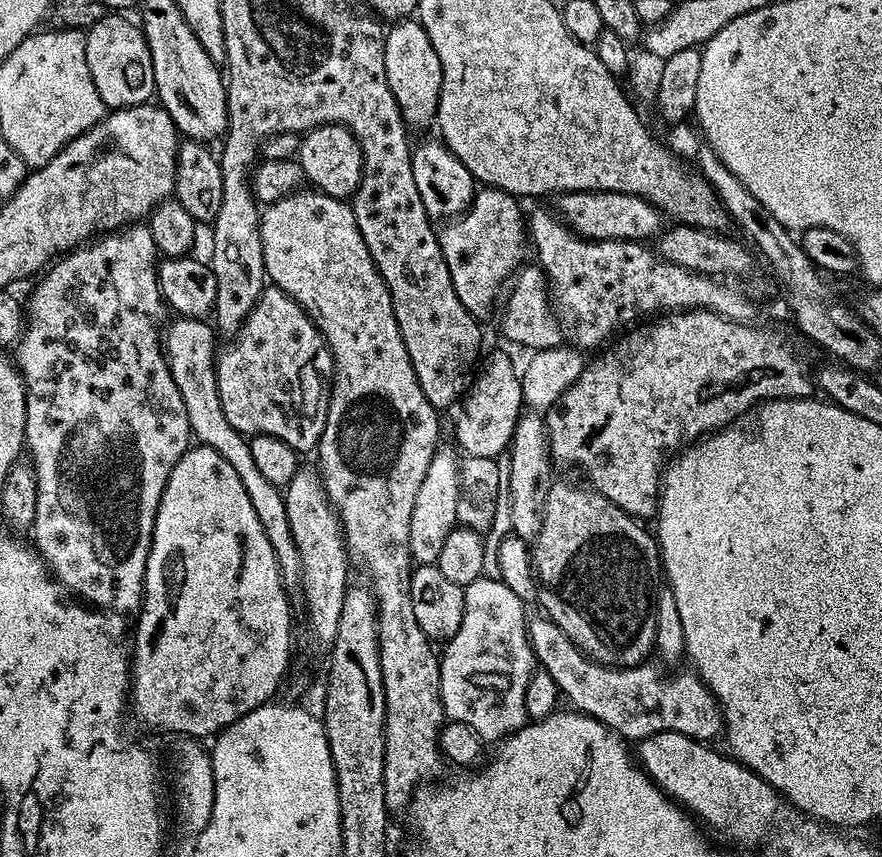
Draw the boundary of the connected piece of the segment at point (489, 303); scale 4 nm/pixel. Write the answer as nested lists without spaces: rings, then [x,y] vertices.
[[[484,186],[473,196],[465,212],[451,217],[443,225],[445,228],[439,229],[440,249],[450,270],[450,282],[454,282],[458,302],[474,317],[485,318],[491,314],[506,281],[525,263],[526,216],[520,213],[520,204],[509,192]]]

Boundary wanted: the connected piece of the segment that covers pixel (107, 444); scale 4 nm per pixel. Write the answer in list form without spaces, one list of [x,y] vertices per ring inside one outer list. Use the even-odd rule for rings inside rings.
[[[133,222],[61,255],[35,281],[35,283],[37,282],[36,289],[33,290],[32,297],[26,300],[26,323],[19,339],[14,344],[14,349],[16,349],[14,363],[20,370],[20,377],[24,379],[24,389],[26,390],[24,443],[27,455],[28,452],[32,455],[30,463],[36,470],[36,481],[38,482],[38,510],[36,511],[36,521],[32,523],[30,529],[31,535],[36,535],[34,547],[44,559],[44,563],[47,564],[48,571],[69,593],[77,592],[81,596],[77,596],[81,601],[87,602],[97,609],[107,610],[109,613],[132,612],[132,614],[136,614],[139,613],[144,603],[146,558],[152,549],[152,531],[156,525],[160,499],[164,493],[170,470],[178,462],[178,458],[182,458],[182,454],[188,451],[190,441],[193,439],[192,428],[186,418],[186,406],[182,402],[182,394],[178,394],[178,386],[174,384],[174,378],[170,374],[168,363],[164,357],[162,325],[165,323],[166,301],[164,295],[160,293],[157,267],[156,243],[150,234],[147,223],[144,222]]]

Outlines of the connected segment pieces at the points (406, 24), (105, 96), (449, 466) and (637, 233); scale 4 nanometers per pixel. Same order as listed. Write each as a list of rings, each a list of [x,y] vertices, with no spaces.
[[[419,19],[398,20],[387,29],[384,38],[384,57],[386,58],[386,82],[390,82],[390,90],[398,102],[405,124],[412,130],[424,128],[427,124],[431,125],[436,118],[442,90],[442,62],[438,58],[438,50],[434,50],[434,42],[430,42],[430,34],[426,34]]]
[[[106,14],[93,28],[87,29],[86,66],[90,66],[90,78],[94,78],[94,86],[102,98],[105,109],[115,110],[129,108],[139,104],[147,104],[153,99],[156,91],[154,82],[154,62],[150,58],[150,46],[144,37],[143,27],[139,23],[127,20],[124,14]]]
[[[446,444],[437,447],[417,497],[414,498],[414,509],[410,516],[410,550],[412,559],[417,565],[435,564],[438,555],[442,552],[447,535],[452,532],[458,522],[460,456],[452,446],[451,448]]]
[[[561,192],[555,197],[555,211],[561,220],[568,225],[577,235],[585,240],[635,240],[648,242],[659,237],[662,231],[662,213],[650,202],[646,202],[640,196],[631,196],[621,192]]]

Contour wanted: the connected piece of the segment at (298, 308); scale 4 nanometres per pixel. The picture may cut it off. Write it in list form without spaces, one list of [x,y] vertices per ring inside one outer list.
[[[275,286],[265,287],[261,292],[256,305],[250,310],[250,314],[244,319],[244,325],[240,328],[235,336],[227,341],[228,345],[219,349],[216,358],[217,372],[217,390],[221,396],[222,410],[225,411],[227,422],[234,430],[243,432],[245,437],[253,436],[273,436],[274,438],[282,438],[282,442],[286,442],[286,446],[290,446],[298,454],[305,454],[319,445],[322,438],[322,430],[326,426],[326,414],[328,413],[328,397],[332,391],[332,351],[328,348],[328,341],[325,340],[323,334],[314,326],[314,322],[302,310],[302,306],[298,302],[294,302],[294,298],[287,296],[281,288]]]

